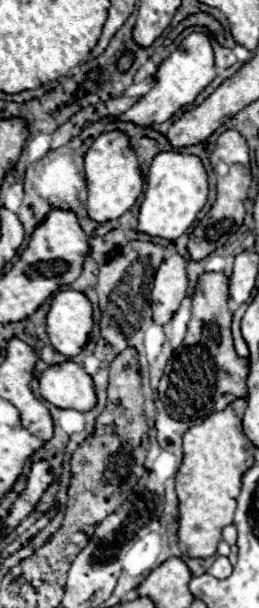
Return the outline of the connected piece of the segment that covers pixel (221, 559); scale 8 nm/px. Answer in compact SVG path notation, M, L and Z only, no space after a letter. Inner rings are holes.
M216 556L216 562L214 562L214 566L210 568L210 574L214 574L216 578L228 578L230 574L232 574L233 566L226 556ZM220 568L220 570L218 570Z

